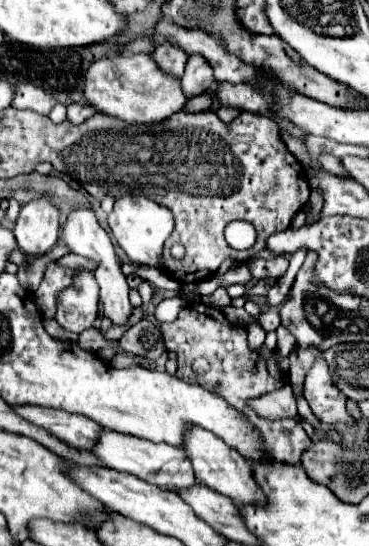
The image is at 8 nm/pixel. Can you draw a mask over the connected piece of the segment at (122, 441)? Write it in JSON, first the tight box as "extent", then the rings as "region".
{"extent":[93,430,197,490],"region":[[[105,430],[99,438],[99,442],[93,448],[93,454],[97,454],[107,468],[119,470],[119,472],[127,472],[133,474],[161,490],[185,490],[193,484],[197,484],[195,474],[193,474],[193,466],[189,462],[189,456],[185,454],[183,448],[177,446],[169,446],[169,444],[155,444],[143,438],[135,438],[129,434],[117,434],[111,430]]]}

